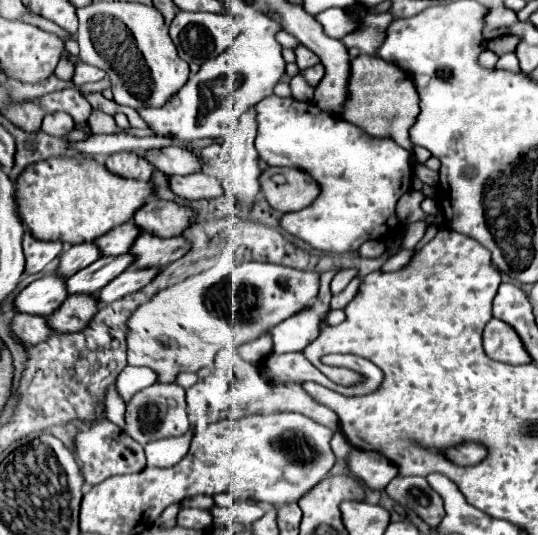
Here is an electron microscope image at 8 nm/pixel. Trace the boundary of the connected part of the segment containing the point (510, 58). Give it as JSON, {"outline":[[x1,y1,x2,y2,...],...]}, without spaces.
{"outline":[[508,52,508,54,500,56,498,62,496,62,496,68,500,68,500,70,510,70,510,72,518,72,520,66,518,66,516,54,514,54,514,52]]}

